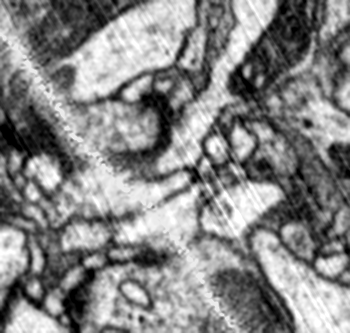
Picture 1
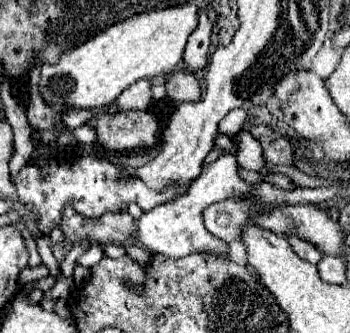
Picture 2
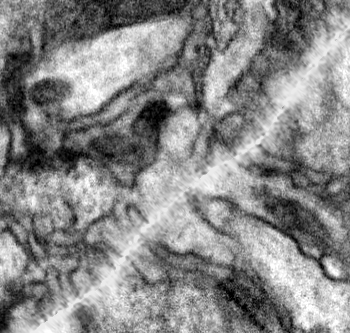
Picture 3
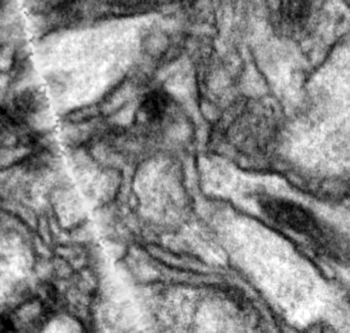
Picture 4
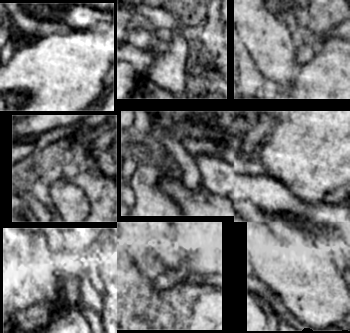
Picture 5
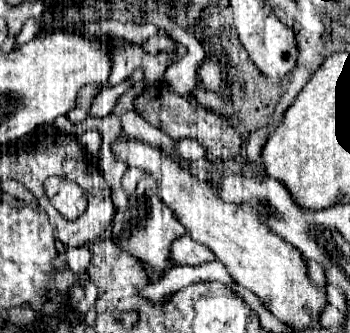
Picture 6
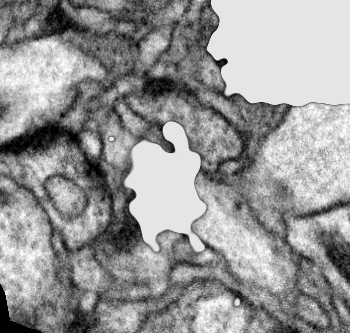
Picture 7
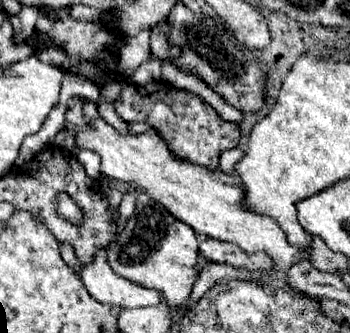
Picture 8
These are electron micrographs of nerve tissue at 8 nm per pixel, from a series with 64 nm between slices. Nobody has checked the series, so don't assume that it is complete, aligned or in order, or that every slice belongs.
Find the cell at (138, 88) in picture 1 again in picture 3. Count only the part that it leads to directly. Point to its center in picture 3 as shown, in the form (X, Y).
(119, 103)

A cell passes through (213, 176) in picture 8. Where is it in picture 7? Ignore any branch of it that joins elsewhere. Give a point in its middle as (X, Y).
(213, 213)

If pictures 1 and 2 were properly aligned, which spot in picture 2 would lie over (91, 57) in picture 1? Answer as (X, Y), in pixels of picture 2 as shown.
(95, 61)

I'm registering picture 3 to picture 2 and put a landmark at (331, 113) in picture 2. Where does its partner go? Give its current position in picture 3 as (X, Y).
(335, 108)

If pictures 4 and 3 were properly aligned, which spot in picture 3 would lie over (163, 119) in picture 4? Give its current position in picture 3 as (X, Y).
(161, 128)

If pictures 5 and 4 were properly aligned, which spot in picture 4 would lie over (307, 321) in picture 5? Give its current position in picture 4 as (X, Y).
(285, 319)

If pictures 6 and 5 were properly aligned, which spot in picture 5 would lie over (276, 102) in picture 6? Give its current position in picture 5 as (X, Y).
(269, 89)

